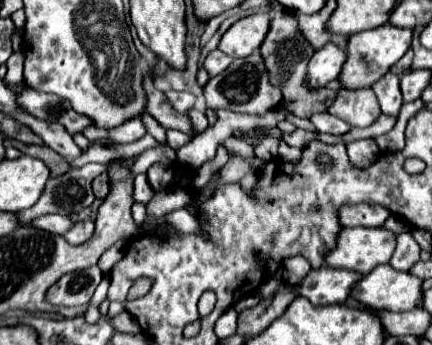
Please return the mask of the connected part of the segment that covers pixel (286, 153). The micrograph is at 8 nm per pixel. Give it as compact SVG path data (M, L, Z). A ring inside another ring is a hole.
M280 138L278 155L284 162L296 163L301 158L301 149L289 147L289 145Z

